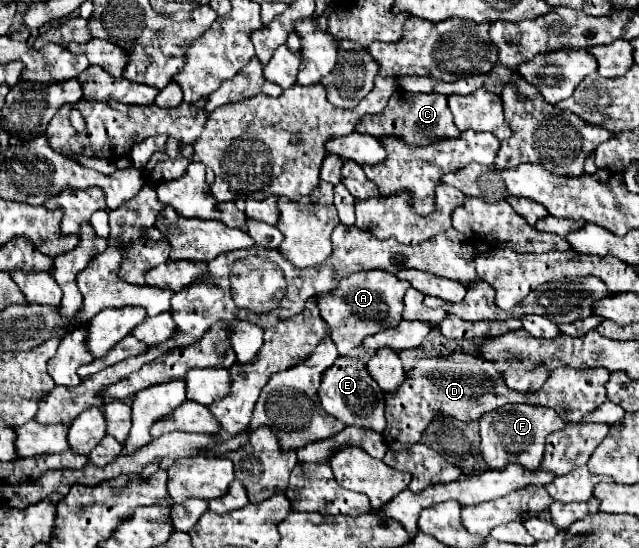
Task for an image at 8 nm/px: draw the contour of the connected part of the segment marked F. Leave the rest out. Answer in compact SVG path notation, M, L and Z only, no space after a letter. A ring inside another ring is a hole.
M536 405L500 407L496 411L490 411L488 415L482 415L478 421L480 421L480 437L482 437L480 453L490 469L504 469L510 463L522 465L524 469L530 471L538 469L540 459L544 457L546 435L564 427L556 411L548 407L536 407Z

